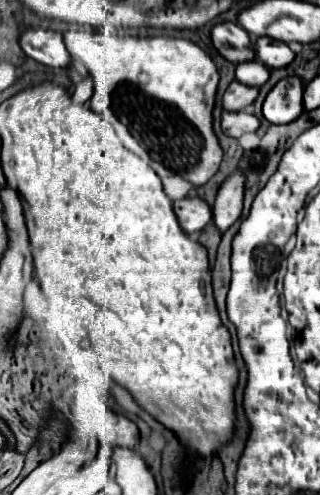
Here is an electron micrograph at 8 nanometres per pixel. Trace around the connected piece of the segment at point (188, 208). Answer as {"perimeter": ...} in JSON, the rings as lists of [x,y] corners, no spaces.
{"perimeter":[[[182,198],[174,202],[174,214],[186,234],[202,230],[212,220],[212,210],[202,198]]]}

